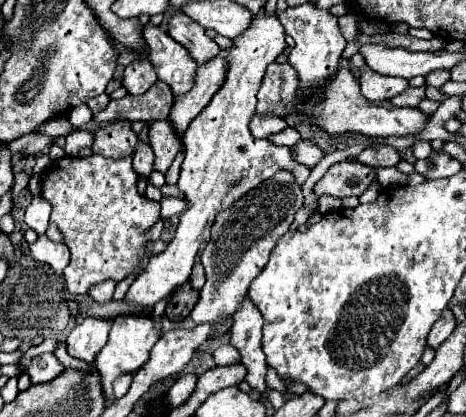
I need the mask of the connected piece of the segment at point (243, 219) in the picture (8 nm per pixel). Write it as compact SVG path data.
M280 170L274 178L262 182L242 200L238 200L228 210L220 212L214 226L210 242L202 252L202 266L206 270L206 284L200 290L200 300L190 312L190 318L200 322L212 322L234 314L242 298L248 292L248 286L264 270L264 264L270 258L276 242L290 230L294 214L302 208L302 190L294 180L290 170Z

